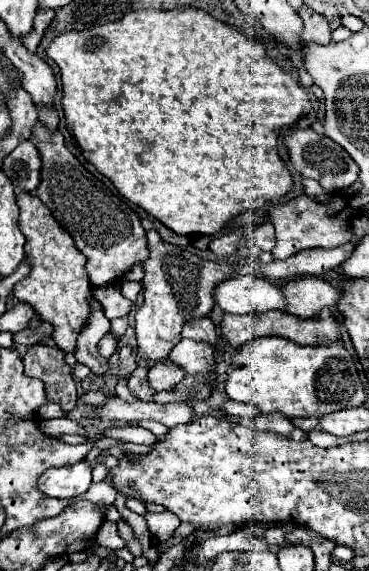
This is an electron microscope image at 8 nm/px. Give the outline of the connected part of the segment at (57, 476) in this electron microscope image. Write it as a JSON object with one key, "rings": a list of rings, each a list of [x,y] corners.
{"rings":[[[87,461],[69,465],[69,467],[55,467],[47,469],[39,479],[39,489],[49,497],[77,497],[85,493],[91,485],[91,465]]]}

